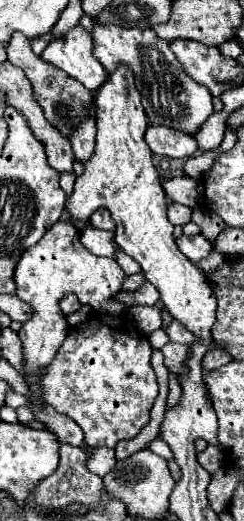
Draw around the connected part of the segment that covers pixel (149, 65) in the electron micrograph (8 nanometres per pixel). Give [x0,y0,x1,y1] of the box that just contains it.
[92,25,214,135]

